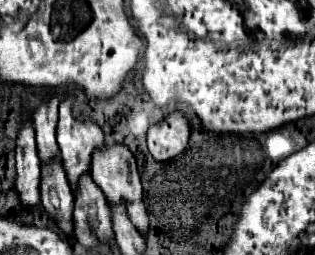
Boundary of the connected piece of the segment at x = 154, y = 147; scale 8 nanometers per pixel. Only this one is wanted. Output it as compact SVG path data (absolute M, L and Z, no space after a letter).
M176 111L148 129L148 151L156 161L168 161L186 149L188 139L188 119Z

